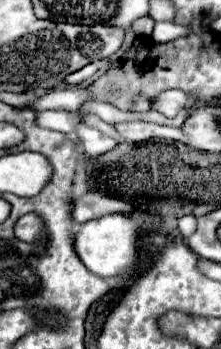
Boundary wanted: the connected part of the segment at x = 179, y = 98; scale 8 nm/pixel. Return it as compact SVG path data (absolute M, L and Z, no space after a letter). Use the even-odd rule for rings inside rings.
M165 90L163 94L159 94L159 98L155 98L153 102L153 110L165 114L167 118L175 118L189 102L189 94L183 90Z

